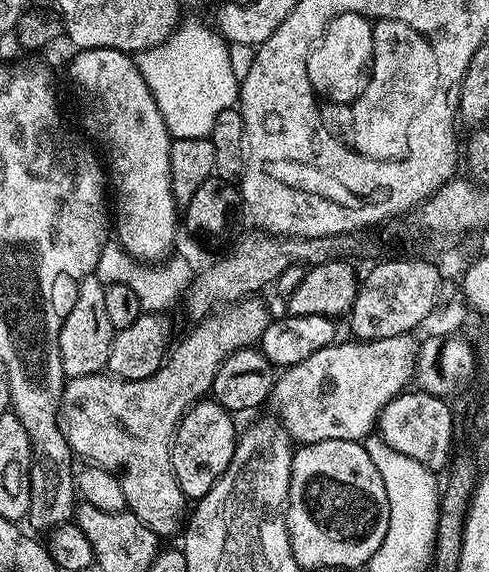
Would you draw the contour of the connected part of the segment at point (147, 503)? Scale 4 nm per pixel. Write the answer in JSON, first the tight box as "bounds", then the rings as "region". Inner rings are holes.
{"bounds":[60,296,272,540],"region":[[[258,296],[243,298],[240,302],[219,309],[211,317],[201,319],[195,325],[198,327],[178,347],[175,345],[169,351],[158,371],[144,380],[124,380],[109,372],[99,372],[72,378],[66,383],[62,393],[60,421],[71,451],[79,459],[90,458],[86,460],[114,474],[124,490],[124,500],[130,513],[137,516],[145,526],[152,528],[159,539],[166,540],[173,534],[174,537],[181,535],[188,518],[188,499],[180,484],[176,484],[176,472],[172,468],[170,455],[170,446],[174,443],[178,423],[195,402],[203,401],[210,394],[216,372],[228,355],[261,343],[262,334],[272,320],[272,313],[270,314],[269,308],[260,299]]]}

